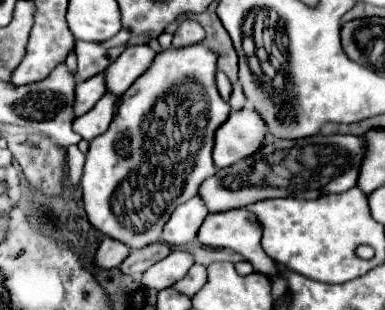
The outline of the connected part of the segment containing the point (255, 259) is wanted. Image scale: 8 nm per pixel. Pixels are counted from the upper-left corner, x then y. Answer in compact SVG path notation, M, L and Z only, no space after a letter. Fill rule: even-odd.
M233 208L233 210L225 210L225 212L213 212L205 218L203 226L199 228L199 242L205 244L205 246L211 246L211 248L231 248L235 252L239 252L241 256L245 256L255 272L261 272L261 274L267 274L267 276L275 276L277 270L275 270L275 262L265 254L265 250L261 248L261 224L257 222L257 216L251 214L249 210L245 208Z

